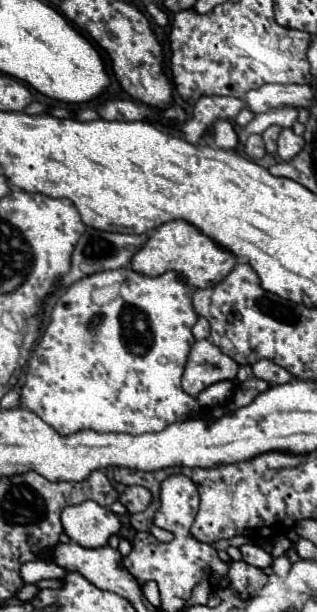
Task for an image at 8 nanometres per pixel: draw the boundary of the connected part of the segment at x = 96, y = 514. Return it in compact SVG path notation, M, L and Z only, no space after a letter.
M94 501L66 507L62 511L62 525L66 535L82 547L104 547L108 537L120 531L120 519L106 507Z

